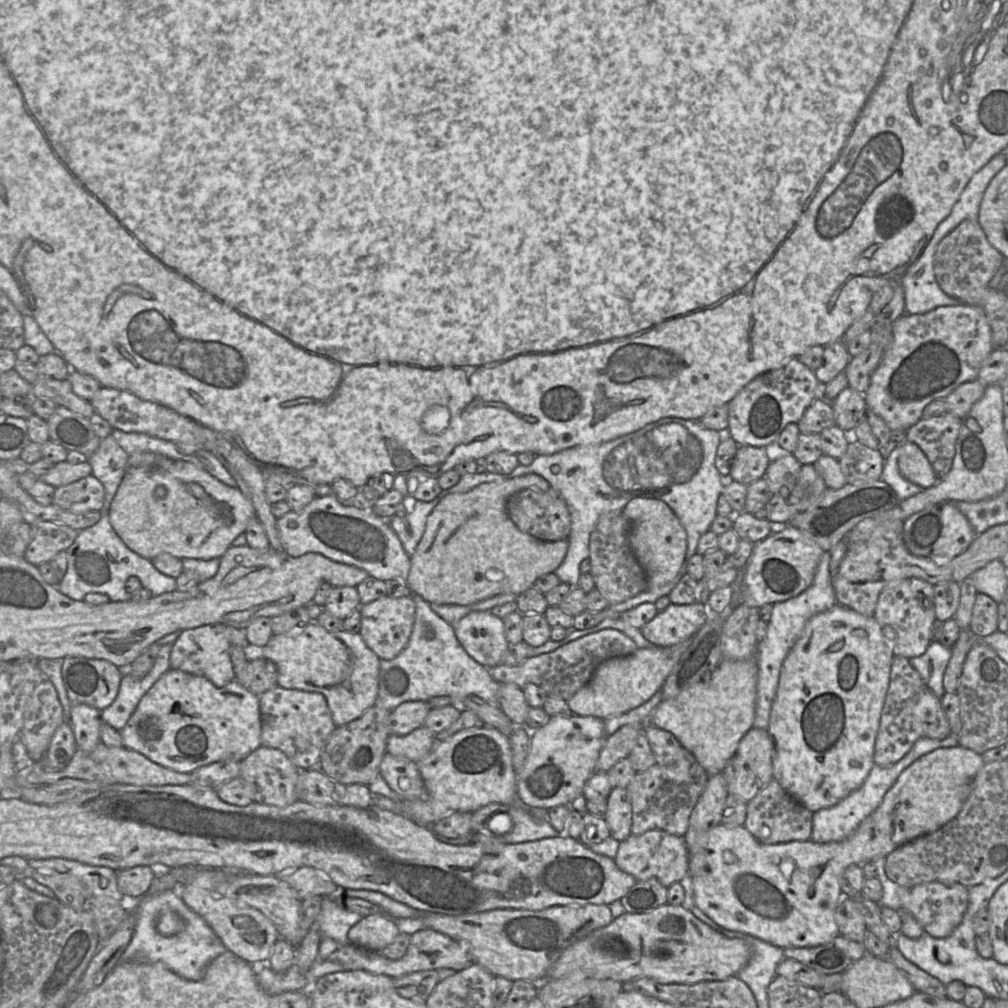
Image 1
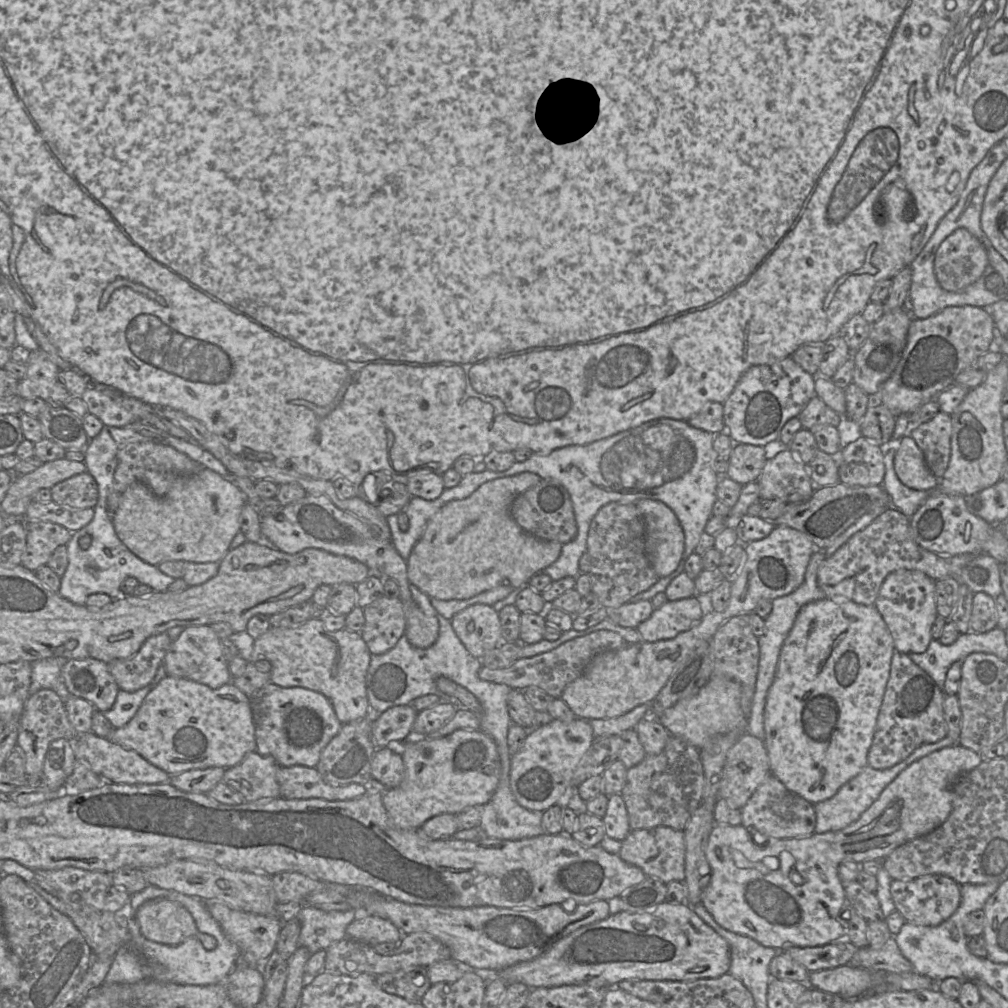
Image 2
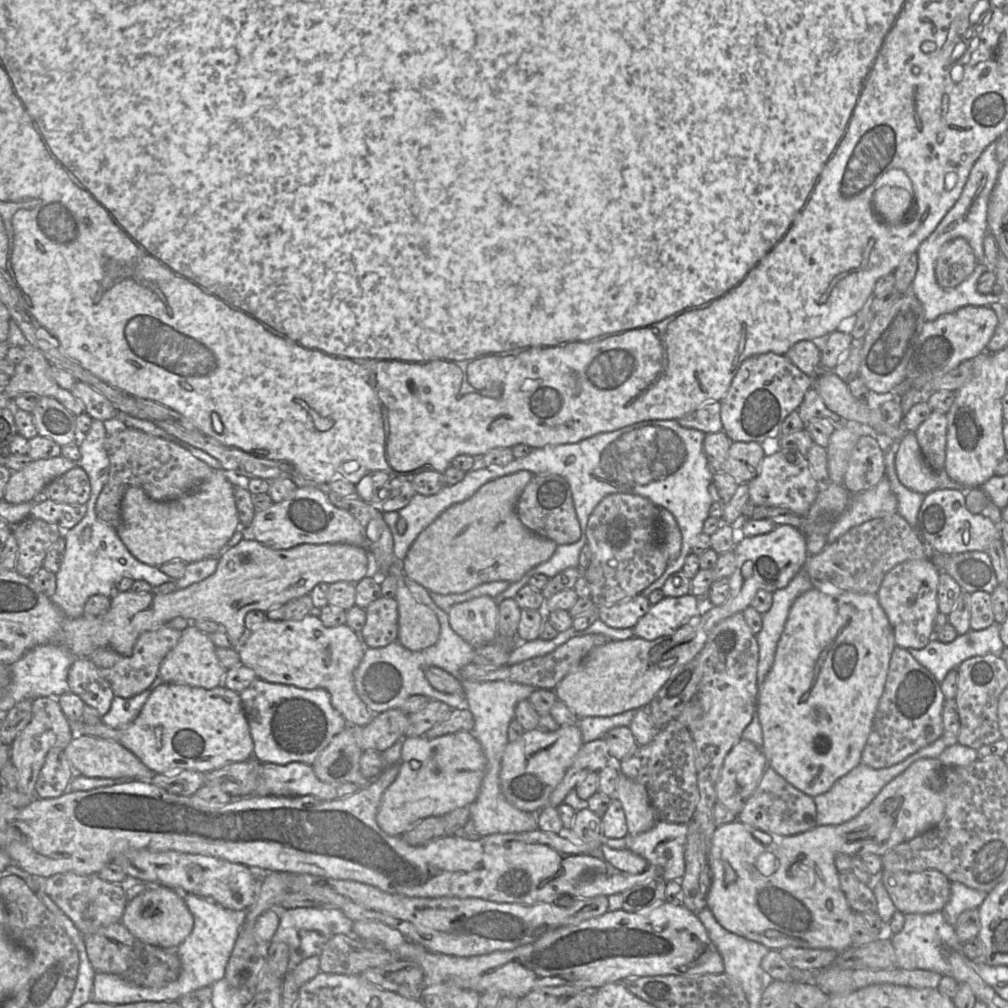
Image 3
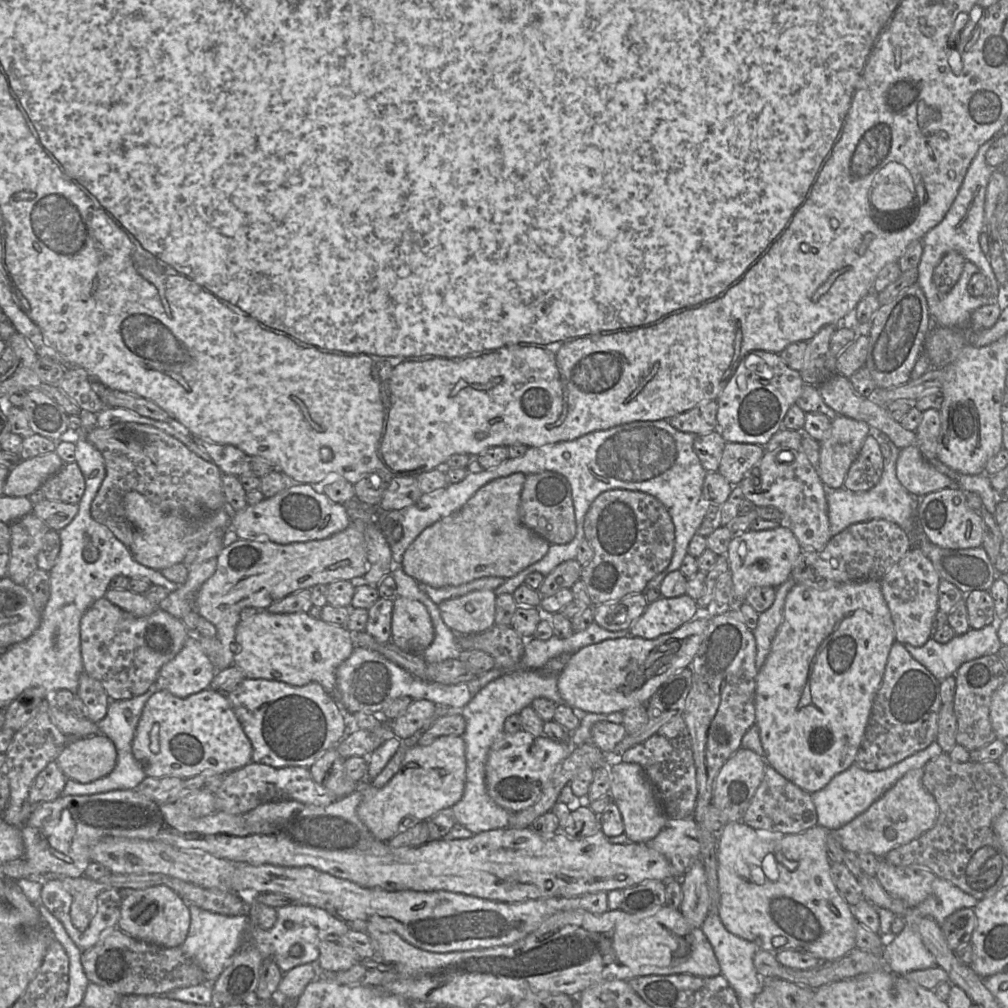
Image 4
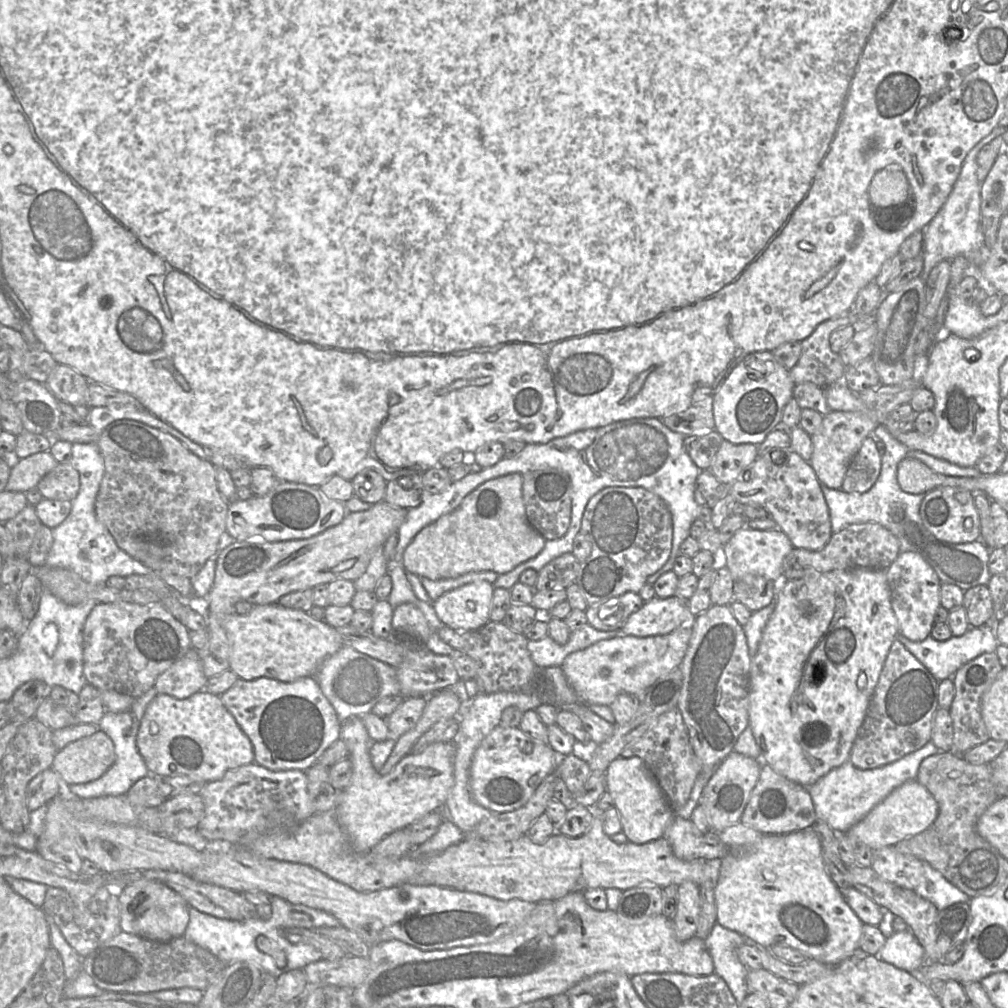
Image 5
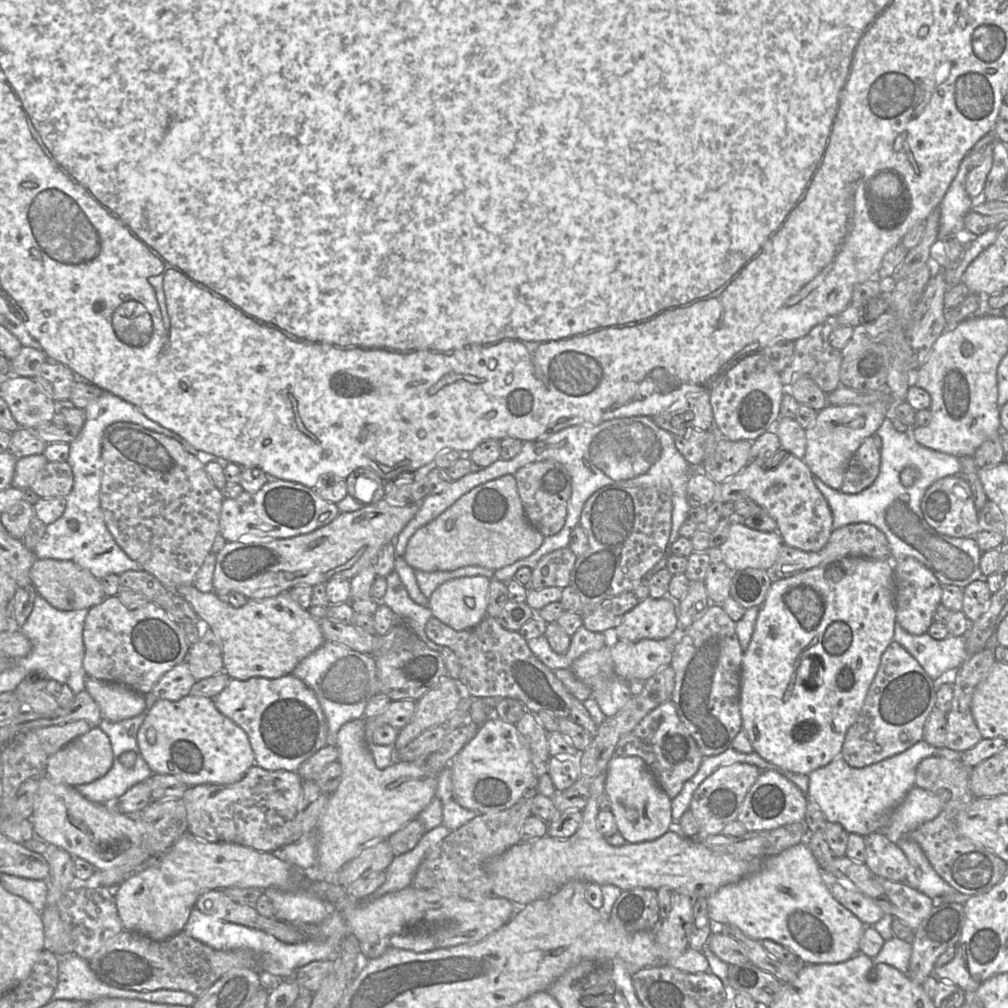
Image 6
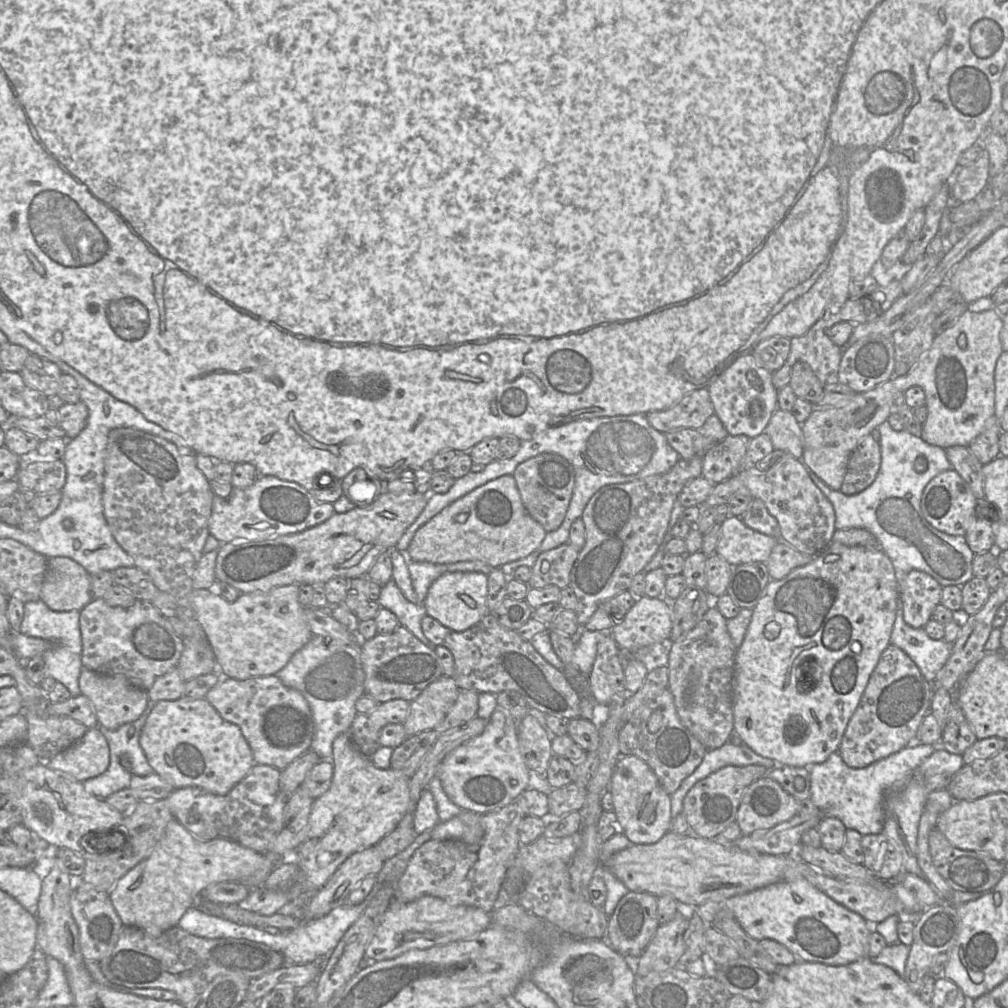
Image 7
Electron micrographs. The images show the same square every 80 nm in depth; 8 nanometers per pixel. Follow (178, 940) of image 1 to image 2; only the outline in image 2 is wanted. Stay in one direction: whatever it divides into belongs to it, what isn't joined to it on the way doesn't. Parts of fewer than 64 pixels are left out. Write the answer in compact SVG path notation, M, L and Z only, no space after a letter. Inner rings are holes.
M148 885L142 891L131 894L128 907L130 940L114 957L103 984L132 984L143 980L155 980L181 985L205 986L222 983L234 969L235 963L237 963L240 956L240 950L211 916L204 900L175 890ZM156 898L165 898L177 902L187 909L195 921L198 932L215 938L215 948L212 950L206 949L197 934L178 945L165 945L146 939L140 931L135 912L144 902Z

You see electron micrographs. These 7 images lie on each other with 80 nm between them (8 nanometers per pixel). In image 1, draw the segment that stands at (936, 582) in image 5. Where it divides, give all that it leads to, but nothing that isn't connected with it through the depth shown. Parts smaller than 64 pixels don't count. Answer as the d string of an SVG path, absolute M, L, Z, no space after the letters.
M904 578L889 582L880 593L875 609L874 618L883 628L891 627L895 631L893 654L907 659L923 655L931 643L931 629L936 620L934 607L934 586L918 578Z

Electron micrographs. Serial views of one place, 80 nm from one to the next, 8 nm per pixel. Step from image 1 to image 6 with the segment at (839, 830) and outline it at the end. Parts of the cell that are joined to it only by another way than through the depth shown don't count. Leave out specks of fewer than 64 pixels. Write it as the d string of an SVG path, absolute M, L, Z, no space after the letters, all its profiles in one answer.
M921 740L900 754L863 768L849 766L839 755L828 765L809 774L808 799L820 807L828 822L840 824L849 834L869 836L882 831L888 825L893 811L904 801L909 791L916 786L916 769L919 763L935 755L935 752L935 747Z

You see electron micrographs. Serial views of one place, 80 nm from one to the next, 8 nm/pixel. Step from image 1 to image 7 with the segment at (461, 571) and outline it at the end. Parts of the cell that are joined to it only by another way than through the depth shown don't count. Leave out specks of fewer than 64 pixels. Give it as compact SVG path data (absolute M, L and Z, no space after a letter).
M504 475L457 499L423 524L415 532L406 556L415 562L480 561L499 568L531 554L546 533L525 509L513 475Z

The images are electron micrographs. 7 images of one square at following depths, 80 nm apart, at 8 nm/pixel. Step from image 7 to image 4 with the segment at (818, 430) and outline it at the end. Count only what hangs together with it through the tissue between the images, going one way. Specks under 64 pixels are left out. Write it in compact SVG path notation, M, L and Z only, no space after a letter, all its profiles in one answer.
M842 415L831 420L831 428L820 443L817 473L825 487L843 487L848 470L871 428L862 421Z

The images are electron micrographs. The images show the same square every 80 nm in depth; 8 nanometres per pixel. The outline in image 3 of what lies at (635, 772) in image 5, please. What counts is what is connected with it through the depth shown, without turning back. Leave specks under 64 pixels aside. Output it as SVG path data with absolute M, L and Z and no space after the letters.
M620 770L615 792L612 796L617 798L622 806L626 817L628 833L631 836L650 830L657 822L657 816L653 809L645 787L626 777Z

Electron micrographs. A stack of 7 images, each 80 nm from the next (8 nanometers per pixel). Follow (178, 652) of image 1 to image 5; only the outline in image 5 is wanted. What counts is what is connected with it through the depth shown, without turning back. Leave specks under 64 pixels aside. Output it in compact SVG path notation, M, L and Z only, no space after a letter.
M191 648L157 677L154 686L158 693L185 699L204 689L207 679L198 650Z

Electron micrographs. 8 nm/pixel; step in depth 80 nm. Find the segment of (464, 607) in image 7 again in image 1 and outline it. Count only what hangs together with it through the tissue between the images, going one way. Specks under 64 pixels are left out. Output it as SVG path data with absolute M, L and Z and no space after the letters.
M474 611L453 626L456 637L465 651L479 664L493 668L501 664L509 643L504 623L491 611Z

